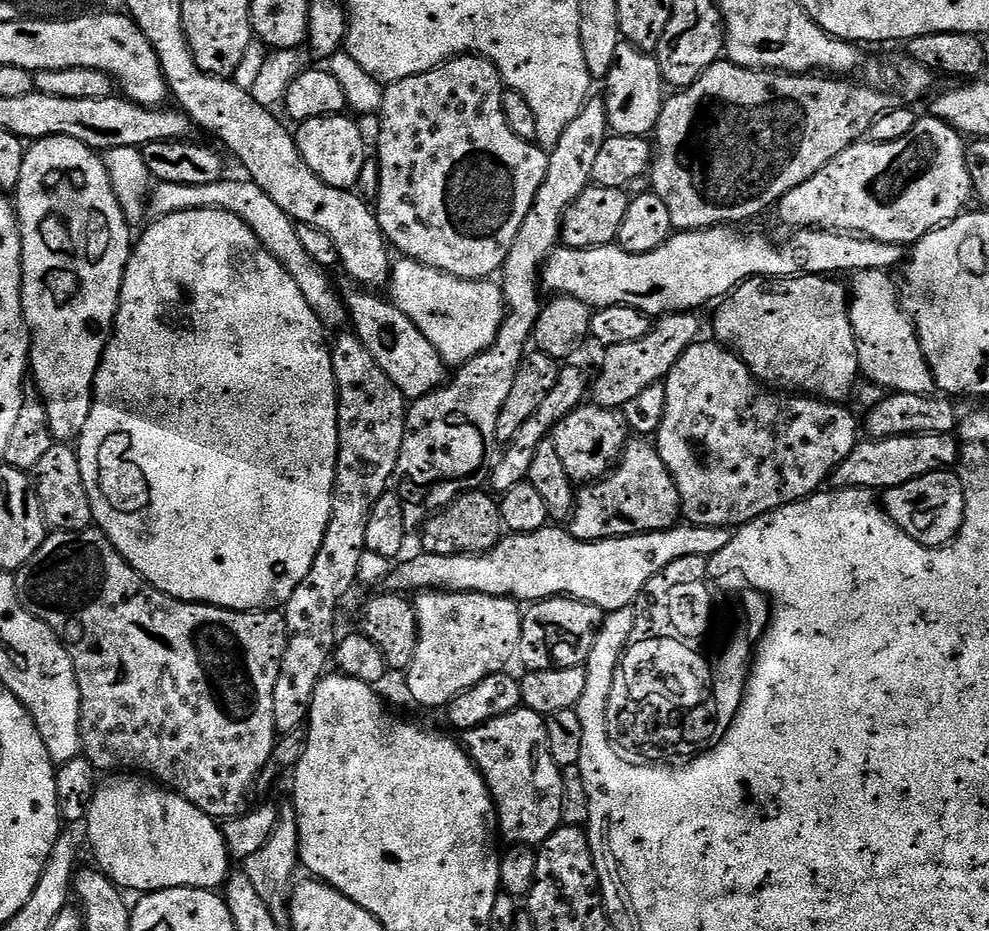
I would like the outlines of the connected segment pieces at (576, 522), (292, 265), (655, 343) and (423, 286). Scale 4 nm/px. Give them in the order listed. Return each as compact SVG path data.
M636 438L625 448L615 470L603 480L589 483L577 491L576 507L570 517L570 531L579 540L614 540L617 536L638 536L642 532L667 532L677 527L681 516L678 486L670 470L666 470L666 462L662 462L659 452L647 439Z
M225 178L210 186L157 183L151 189L150 212L153 217L169 216L175 212L185 212L195 208L221 208L242 218L254 230L256 237L264 243L265 248L279 258L282 266L294 278L294 282L298 282L298 290L302 290L306 302L310 302L310 310L318 314L325 329L340 328L343 324L345 327L349 323L348 305L342 296L336 293L336 288L328 277L331 276L329 269L318 266L318 262L314 262L314 258L306 254L302 242L298 242L296 224L284 213L282 206L278 206L278 202L274 202L274 198L266 194L266 190L262 190L247 178L241 180Z
M695 311L665 314L655 321L646 338L638 342L622 342L622 346L604 348L604 361L600 364L600 373L594 376L590 384L590 400L597 408L623 410L626 402L638 398L648 386L661 383L670 374L670 370L682 358L682 354L691 344L697 343L700 336L700 320Z
M400 258L397 261L390 268L390 299L398 310L402 310L402 314L406 314L406 318L410 318L410 322L414 322L414 326L418 326L418 330L422 330L422 334L426 334L426 338L449 365L462 365L496 343L496 336L504 325L506 305L503 287L495 279L463 280L417 260Z

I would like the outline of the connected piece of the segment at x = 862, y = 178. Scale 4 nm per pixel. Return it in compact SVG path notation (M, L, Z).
M925 114L917 119L914 130L910 130L906 138L898 138L898 142L861 142L842 150L842 154L818 170L814 178L787 192L780 200L778 211L781 222L789 224L792 230L822 228L909 246L918 243L923 236L931 237L943 224L963 216L969 207L968 199L971 201L973 196L965 137L938 117Z

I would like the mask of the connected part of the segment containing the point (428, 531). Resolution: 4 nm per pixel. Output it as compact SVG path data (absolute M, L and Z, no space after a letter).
M477 490L463 493L447 508L429 516L422 526L423 532L423 551L452 556L455 552L487 552L500 543L506 529L500 513L499 499L487 491Z

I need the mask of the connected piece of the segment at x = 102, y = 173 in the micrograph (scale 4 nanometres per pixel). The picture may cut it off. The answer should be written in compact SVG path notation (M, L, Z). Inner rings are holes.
M47 136L41 140L29 143L24 153L24 165L22 166L22 178L20 184L14 190L14 207L20 221L20 241L22 242L22 310L24 321L28 323L32 335L32 350L30 353L30 376L36 379L35 391L44 401L44 409L50 418L50 430L52 439L56 442L79 441L82 430L90 418L92 409L92 387L96 381L96 375L100 369L100 360L108 348L108 342L114 335L116 311L120 305L120 291L126 274L128 260L132 256L134 247L134 232L129 227L115 196L114 186L111 184L105 161L97 155L93 149L87 148L82 142L78 142L69 136Z

